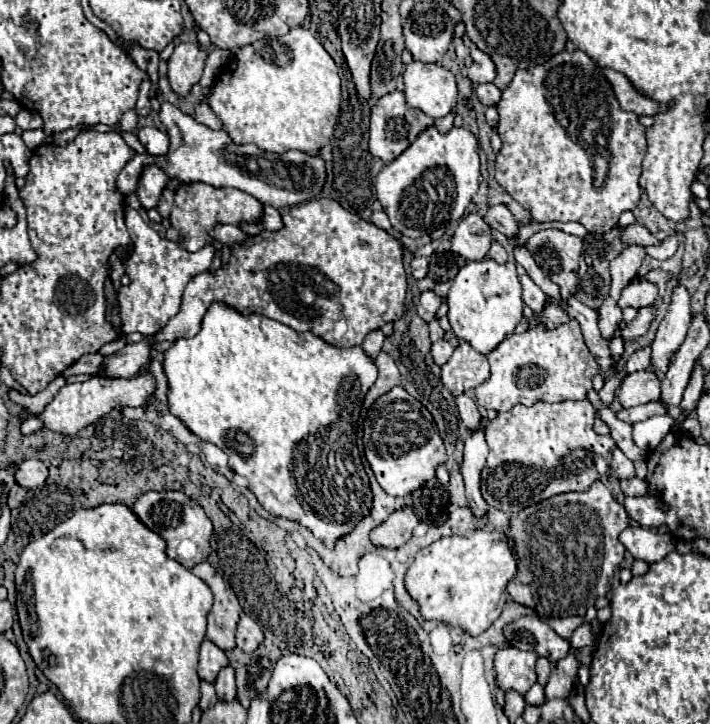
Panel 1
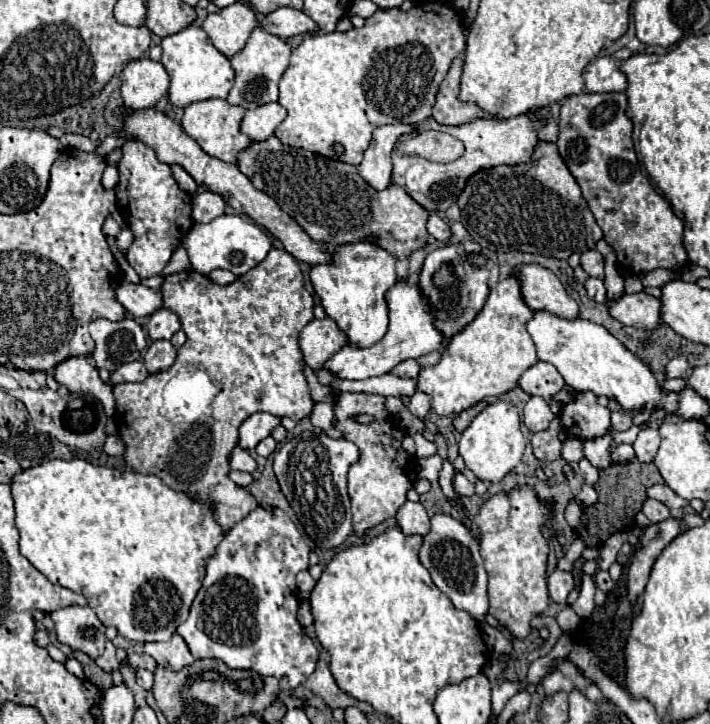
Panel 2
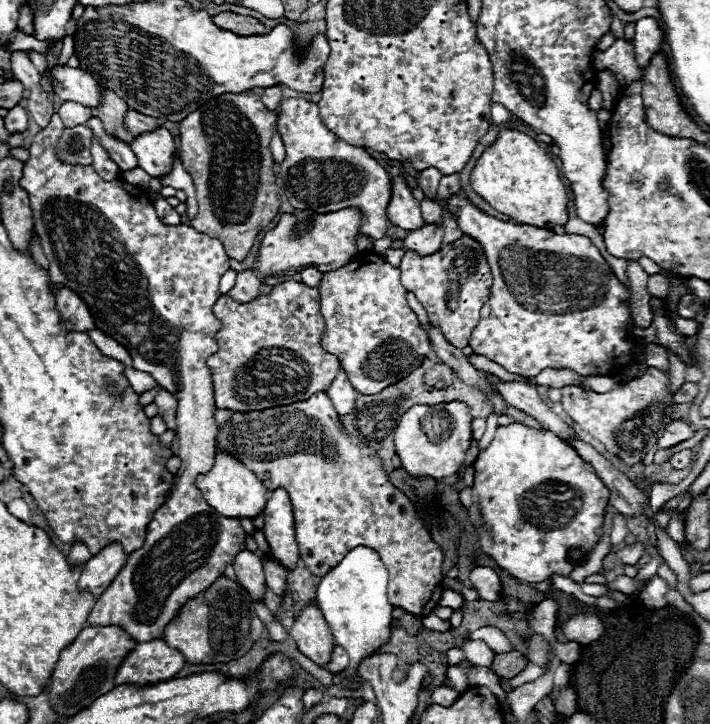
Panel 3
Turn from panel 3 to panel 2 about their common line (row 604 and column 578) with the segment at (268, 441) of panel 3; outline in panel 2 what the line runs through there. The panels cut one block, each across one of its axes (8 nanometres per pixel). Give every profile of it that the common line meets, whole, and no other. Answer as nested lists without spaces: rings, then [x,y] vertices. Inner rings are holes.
[[[574,392],[574,400],[570,400],[562,408],[560,420],[568,436],[590,440],[608,432],[610,410],[598,406],[596,396],[592,392]]]

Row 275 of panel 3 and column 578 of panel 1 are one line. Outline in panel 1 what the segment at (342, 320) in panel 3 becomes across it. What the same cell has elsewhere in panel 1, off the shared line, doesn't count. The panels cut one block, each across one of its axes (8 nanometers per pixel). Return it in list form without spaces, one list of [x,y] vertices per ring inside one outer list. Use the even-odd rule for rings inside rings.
[[[570,320],[556,330],[534,326],[522,334],[512,334],[488,354],[488,362],[490,378],[476,386],[474,394],[476,402],[482,408],[492,408],[496,412],[512,410],[512,406],[516,406],[518,402],[524,406],[532,406],[538,400],[584,400],[586,392],[592,388],[592,378],[598,372],[598,364],[584,344],[576,320]]]

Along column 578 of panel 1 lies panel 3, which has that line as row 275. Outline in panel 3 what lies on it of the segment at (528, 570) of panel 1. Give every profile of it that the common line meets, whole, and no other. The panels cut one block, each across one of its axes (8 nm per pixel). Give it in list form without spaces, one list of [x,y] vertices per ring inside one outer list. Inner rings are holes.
[[[460,194],[450,198],[450,212],[458,220],[458,226],[462,228],[462,232],[480,242],[480,246],[484,248],[484,256],[486,256],[486,260],[490,264],[490,270],[492,270],[490,298],[482,306],[480,322],[474,328],[472,338],[470,338],[470,346],[472,346],[472,350],[476,354],[482,354],[482,356],[490,358],[492,362],[500,364],[508,372],[522,374],[522,376],[528,376],[528,378],[534,378],[544,368],[570,368],[574,372],[582,374],[582,376],[608,376],[608,374],[620,374],[624,368],[628,368],[628,366],[632,366],[636,362],[636,352],[632,352],[632,348],[634,348],[632,336],[626,334],[626,324],[632,322],[630,308],[628,308],[628,290],[624,290],[624,286],[618,282],[616,274],[610,270],[606,260],[600,256],[600,252],[592,246],[592,242],[586,236],[556,234],[556,232],[550,232],[550,230],[544,230],[544,228],[536,228],[536,226],[528,226],[528,224],[516,226],[516,224],[510,224],[510,222],[502,222],[502,220],[498,220],[494,216],[488,216],[486,212],[478,210],[468,198],[464,198]]]

